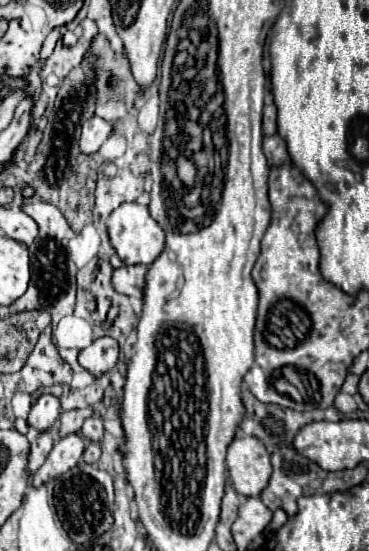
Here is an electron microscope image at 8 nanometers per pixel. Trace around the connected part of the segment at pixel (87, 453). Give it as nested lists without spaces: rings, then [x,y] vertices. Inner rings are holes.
[[[88,442],[84,450],[84,462],[86,464],[96,464],[100,460],[100,444],[98,442]]]

